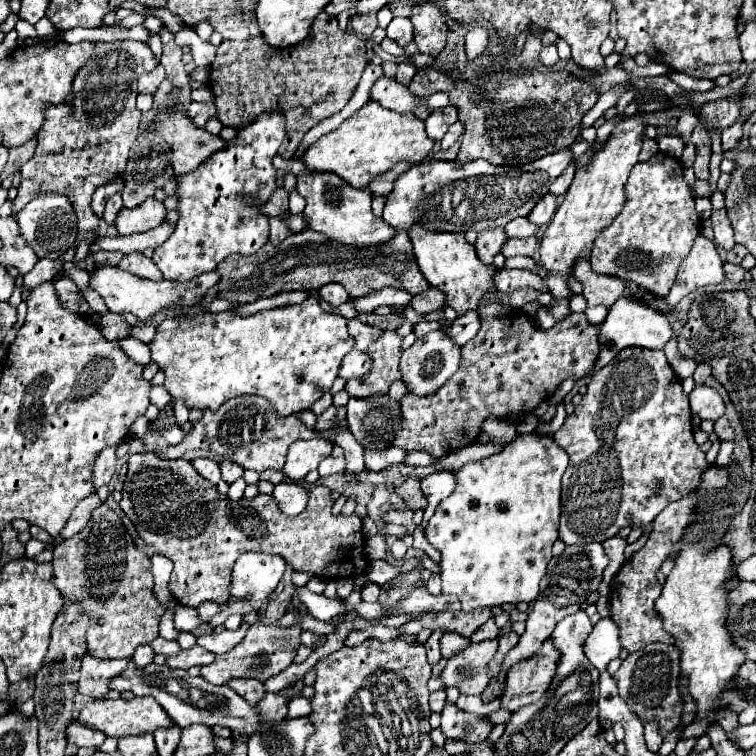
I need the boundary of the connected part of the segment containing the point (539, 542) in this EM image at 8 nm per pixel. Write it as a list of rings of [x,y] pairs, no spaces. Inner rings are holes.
[[[517,434],[499,454],[469,462],[455,470],[457,488],[445,498],[431,520],[425,536],[441,554],[441,582],[445,594],[455,594],[465,612],[499,606],[505,602],[533,602],[539,594],[539,582],[551,560],[551,546],[557,540],[561,514],[561,476],[567,468],[567,454],[551,440],[551,436]]]

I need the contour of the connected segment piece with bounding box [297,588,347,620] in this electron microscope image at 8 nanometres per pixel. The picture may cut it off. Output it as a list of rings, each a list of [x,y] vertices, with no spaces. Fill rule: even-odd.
[[[301,588],[297,590],[301,602],[305,604],[305,608],[309,610],[311,616],[319,618],[319,620],[329,620],[333,616],[337,616],[339,612],[345,612],[345,600],[339,600],[339,598],[327,598],[327,596],[319,596],[319,594],[313,594],[311,590],[307,588]]]

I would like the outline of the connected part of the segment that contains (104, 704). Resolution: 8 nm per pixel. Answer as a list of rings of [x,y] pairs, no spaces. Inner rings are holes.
[[[133,698],[133,700],[89,700],[83,704],[77,722],[83,726],[89,726],[93,730],[101,730],[107,736],[123,736],[123,734],[141,734],[141,732],[155,732],[157,728],[167,728],[171,726],[171,718],[167,712],[157,704],[153,698]]]

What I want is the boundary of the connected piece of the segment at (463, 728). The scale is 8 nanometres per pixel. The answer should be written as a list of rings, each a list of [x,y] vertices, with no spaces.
[[[447,704],[441,712],[441,730],[447,738],[479,742],[491,734],[493,724],[487,720],[487,716],[463,712],[457,708],[457,704]]]

